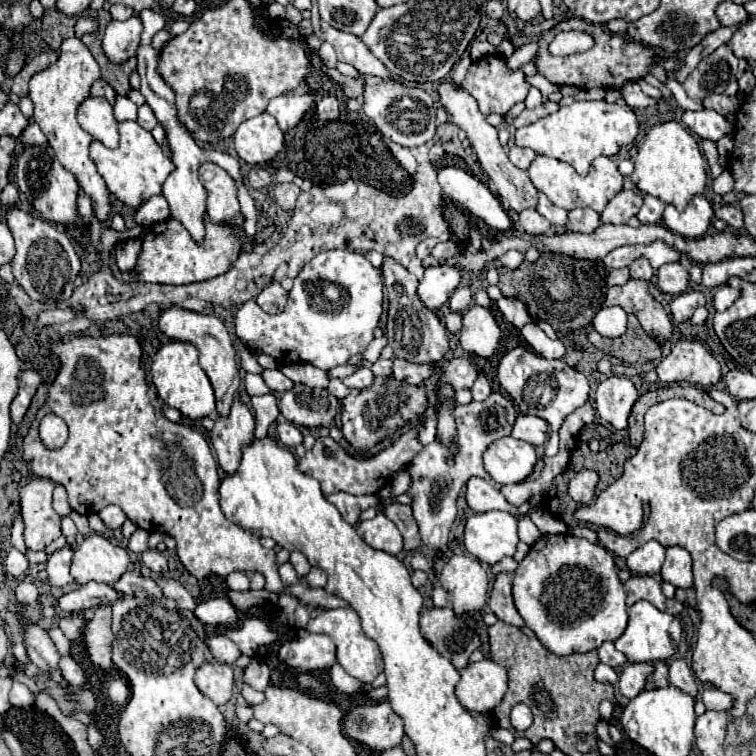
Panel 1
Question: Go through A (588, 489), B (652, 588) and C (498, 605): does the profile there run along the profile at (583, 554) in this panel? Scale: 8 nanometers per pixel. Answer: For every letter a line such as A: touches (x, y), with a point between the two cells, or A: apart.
A: apart
B: touches (625, 594)
C: touches (514, 603)

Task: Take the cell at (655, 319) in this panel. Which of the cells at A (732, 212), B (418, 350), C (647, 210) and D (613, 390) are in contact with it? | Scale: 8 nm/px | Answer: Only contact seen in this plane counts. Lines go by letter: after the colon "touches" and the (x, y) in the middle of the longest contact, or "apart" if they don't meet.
A: apart
B: apart
C: apart
D: apart

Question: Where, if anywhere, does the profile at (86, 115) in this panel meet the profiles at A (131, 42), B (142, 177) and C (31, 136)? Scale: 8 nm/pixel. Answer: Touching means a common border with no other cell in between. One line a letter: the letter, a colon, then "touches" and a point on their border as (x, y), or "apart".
A: apart
B: touches (109, 146)
C: apart

